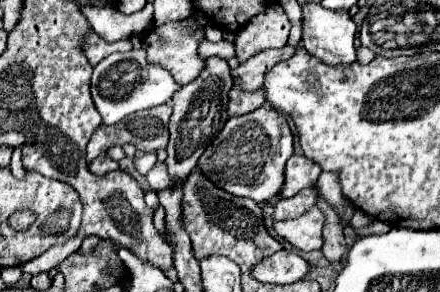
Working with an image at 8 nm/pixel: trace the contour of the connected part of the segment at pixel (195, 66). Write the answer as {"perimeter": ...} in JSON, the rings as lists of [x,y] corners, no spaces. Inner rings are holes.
{"perimeter":[[[187,18],[185,22],[167,22],[162,26],[153,26],[153,30],[141,40],[141,48],[147,52],[147,60],[151,60],[151,64],[159,64],[161,68],[167,68],[177,84],[187,84],[195,80],[205,66],[205,60],[201,60],[197,54],[199,40],[205,38],[205,32],[201,30],[197,34],[189,34],[183,30],[185,24],[195,24],[195,20]]]}

